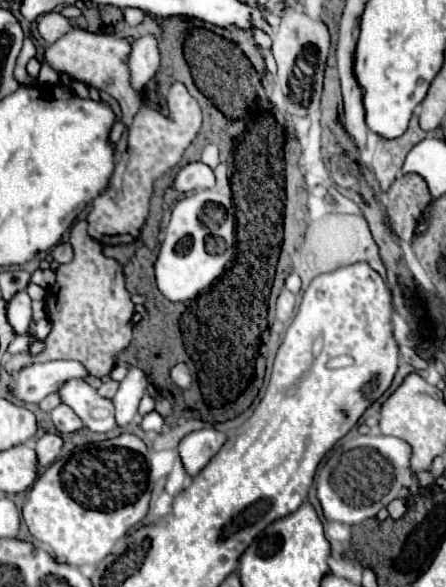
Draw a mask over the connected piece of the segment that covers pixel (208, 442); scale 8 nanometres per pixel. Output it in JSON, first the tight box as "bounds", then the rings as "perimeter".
{"bounds":[179,429,225,477],"perimeter":[[[201,429],[183,437],[183,441],[179,443],[179,457],[185,471],[191,477],[195,477],[209,463],[209,459],[221,449],[223,443],[225,435],[215,429]]]}

